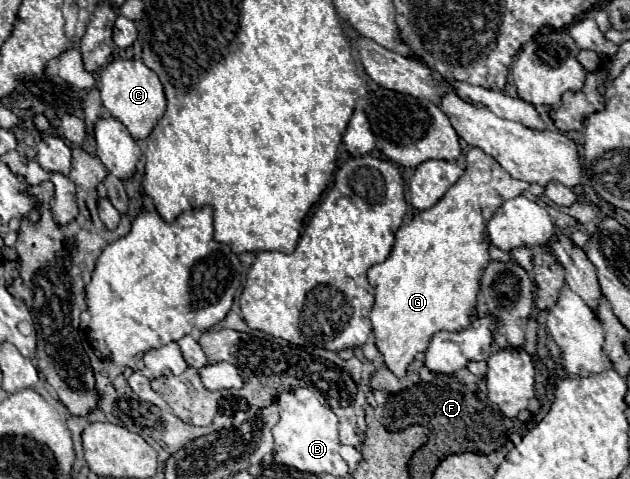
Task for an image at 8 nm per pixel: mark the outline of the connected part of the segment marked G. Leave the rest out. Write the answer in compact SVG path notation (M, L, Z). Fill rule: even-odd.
M470 148L468 154L466 154L466 170L464 170L464 174L460 176L460 180L442 196L442 200L440 200L436 206L432 206L432 208L420 212L418 216L414 216L410 224L400 226L400 228L396 230L396 240L394 240L394 246L392 246L390 256L388 256L382 264L376 264L376 266L372 266L372 268L368 270L368 280L370 280L370 284L372 284L374 290L376 290L376 304L374 304L372 314L370 314L372 332L374 332L374 336L376 336L376 346L378 346L378 350L380 350L382 356L384 356L384 364L386 364L396 376L402 378L402 376L406 374L408 364L416 358L416 354L420 354L420 352L424 352L424 350L428 348L428 342L430 342L430 338L432 338L434 332L438 332L438 330L454 330L454 332L456 332L456 330L466 330L466 328L470 326L470 322L474 320L474 314L476 314L476 296L478 296L478 290L480 290L480 276L482 276L484 268L488 266L488 262L490 262L490 256L488 256L490 240L488 240L486 224L488 224L488 220L494 216L494 212L500 208L500 204L504 204L504 200L510 200L510 198L520 196L524 190L528 190L528 186L530 186L528 182L522 182L522 180L512 178L492 156L484 154L480 148Z

